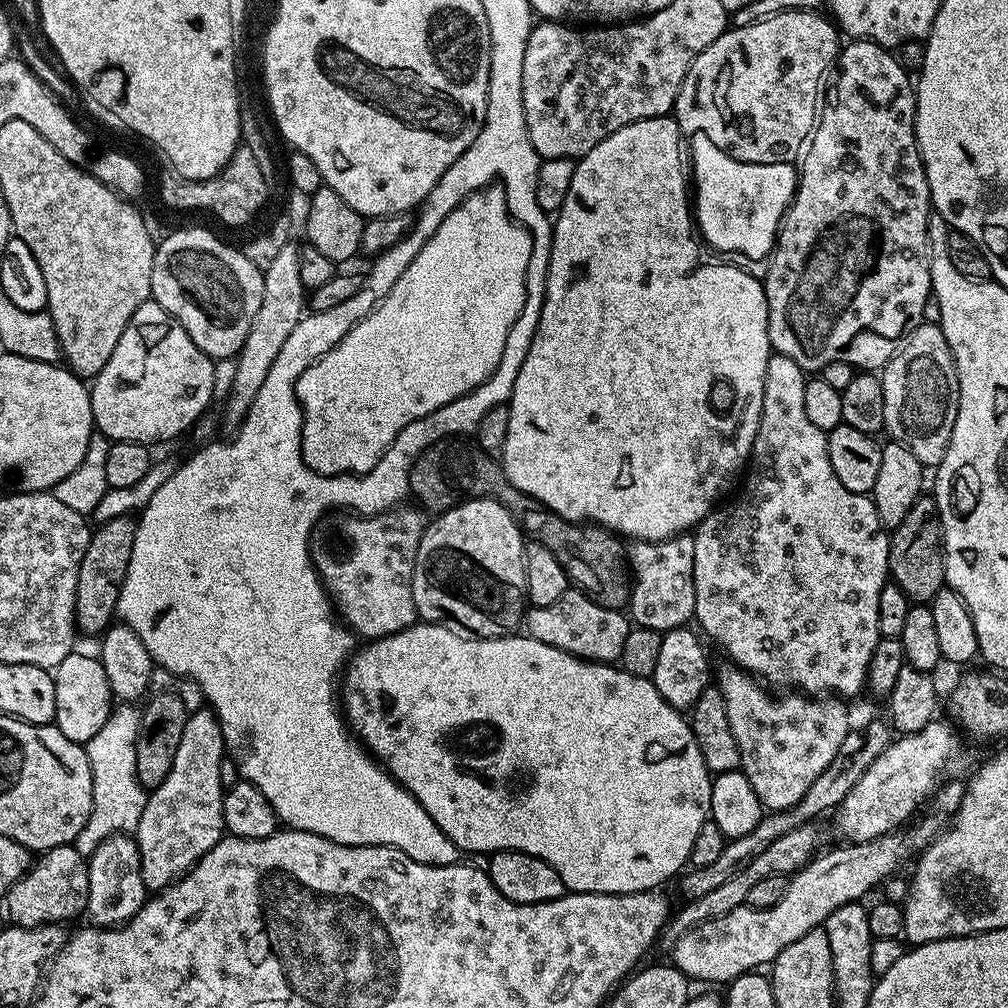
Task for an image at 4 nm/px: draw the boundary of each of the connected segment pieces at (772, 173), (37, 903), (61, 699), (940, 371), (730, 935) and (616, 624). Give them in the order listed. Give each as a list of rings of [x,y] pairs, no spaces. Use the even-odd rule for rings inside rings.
[[[702,131],[690,136],[690,172],[694,174],[694,214],[703,238],[722,252],[765,259],[775,247],[780,221],[791,204],[798,172],[786,163],[743,163],[726,154]]]
[[[63,844],[49,852],[41,852],[32,861],[32,867],[14,886],[10,886],[6,903],[8,916],[18,928],[37,928],[43,924],[64,924],[83,913],[88,906],[88,862],[72,844]]]
[[[74,650],[54,670],[56,682],[56,727],[76,744],[87,745],[98,730],[102,730],[102,722],[111,714],[114,697],[110,690],[110,682],[106,682],[106,670],[100,665],[95,655],[83,656],[80,650]]]
[[[922,322],[913,332],[908,333],[903,346],[884,365],[880,381],[882,406],[886,409],[884,432],[892,435],[889,437],[895,443],[906,446],[906,450],[910,450],[910,454],[914,454],[914,458],[918,458],[918,462],[923,464],[925,469],[935,469],[950,446],[950,434],[954,430],[954,418],[958,414],[960,397],[956,363],[952,361],[952,351],[940,325]]]
[[[922,816],[903,830],[857,844],[844,842],[841,848],[821,851],[789,879],[786,894],[774,906],[735,908],[718,918],[695,924],[671,945],[671,963],[689,981],[703,980],[710,986],[727,985],[744,972],[763,969],[763,964],[771,965],[790,942],[798,942],[802,934],[821,927],[834,910],[863,901],[871,888],[879,889],[887,878],[899,873],[900,864],[919,857],[942,831],[938,817]]]
[[[570,590],[562,594],[558,602],[550,606],[529,607],[526,612],[527,635],[582,660],[619,661],[629,631],[630,620],[623,611],[596,604],[591,596],[580,590]]]

